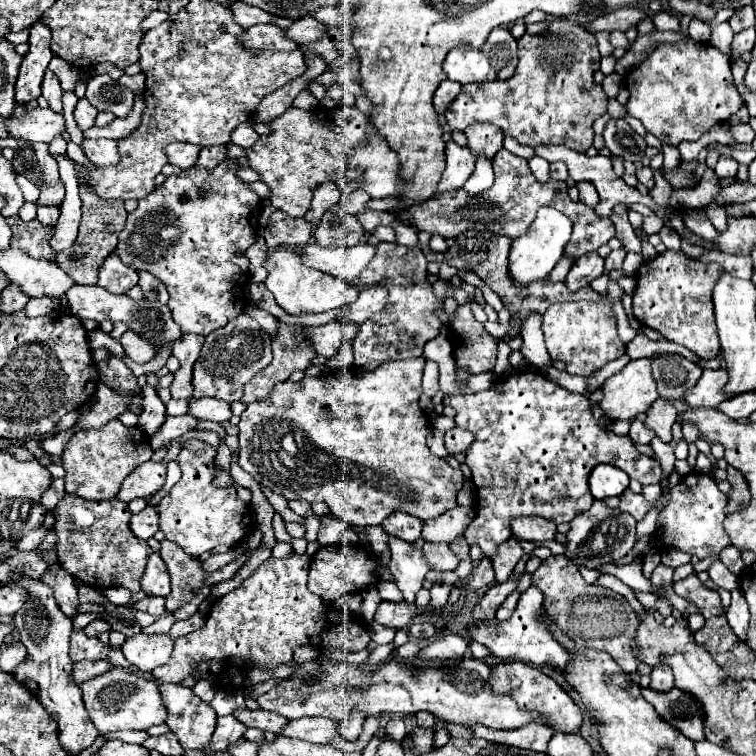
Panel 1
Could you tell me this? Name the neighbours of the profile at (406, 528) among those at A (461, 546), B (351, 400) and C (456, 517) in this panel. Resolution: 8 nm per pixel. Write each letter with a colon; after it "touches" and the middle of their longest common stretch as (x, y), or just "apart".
A: apart
B: touches (402, 511)
C: touches (421, 528)

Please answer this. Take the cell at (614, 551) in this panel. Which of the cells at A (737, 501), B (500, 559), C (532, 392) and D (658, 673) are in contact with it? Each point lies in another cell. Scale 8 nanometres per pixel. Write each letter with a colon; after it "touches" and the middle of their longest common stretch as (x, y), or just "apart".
A: apart
B: apart
C: touches (583, 511)
D: apart

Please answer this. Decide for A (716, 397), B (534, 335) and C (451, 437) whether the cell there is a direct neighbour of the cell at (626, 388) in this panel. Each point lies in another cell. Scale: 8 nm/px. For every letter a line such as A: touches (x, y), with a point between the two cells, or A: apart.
A: apart
B: apart
C: apart

